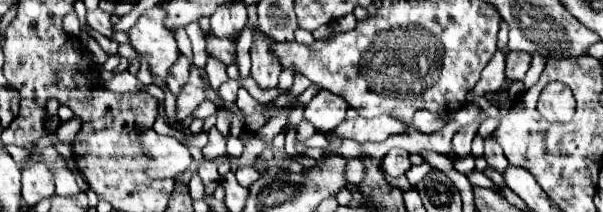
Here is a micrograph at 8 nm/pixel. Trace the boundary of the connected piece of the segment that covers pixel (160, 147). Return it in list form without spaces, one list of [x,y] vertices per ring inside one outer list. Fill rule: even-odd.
[[[143,128],[143,132],[145,134],[139,138],[143,150],[153,156],[153,164],[147,168],[147,174],[151,178],[177,178],[191,166],[193,156],[177,138],[161,136],[155,130],[147,128]]]

